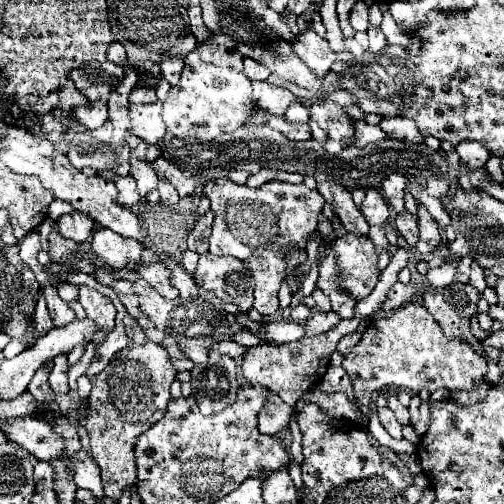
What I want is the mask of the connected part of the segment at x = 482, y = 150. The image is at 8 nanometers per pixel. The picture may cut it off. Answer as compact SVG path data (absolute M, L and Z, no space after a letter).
M471 140L457 144L457 154L461 156L461 160L465 164L473 164L473 168L481 168L489 160L487 148L483 144L477 144L477 142L471 142Z

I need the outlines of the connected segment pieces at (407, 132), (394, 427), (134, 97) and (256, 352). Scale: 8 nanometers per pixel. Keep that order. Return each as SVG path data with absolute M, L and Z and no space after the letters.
M393 116L393 118L383 118L379 124L389 136L397 138L397 140L405 140L405 142L413 142L419 144L423 140L423 136L419 134L417 126L413 120L409 118L401 118L401 116Z
M385 406L385 408L379 408L379 418L381 418L381 424L383 428L395 438L395 440L401 440L403 434L401 434L401 424L397 422L395 414Z
M138 86L129 94L129 101L133 104L150 104L154 103L156 100L157 96L153 87L141 88L141 86Z
M357 318L351 320L341 320L335 328L331 328L329 332L321 334L321 336L313 336L313 338L301 338L295 342L289 342L287 346L269 346L269 344L257 344L247 348L247 352L241 358L241 370L243 376L253 382L253 384L261 384L271 388L273 394L279 394L287 404L295 406L297 400L311 388L315 388L321 378L325 376L327 368L329 368L329 358L337 348L337 342L347 336L353 334L359 326Z

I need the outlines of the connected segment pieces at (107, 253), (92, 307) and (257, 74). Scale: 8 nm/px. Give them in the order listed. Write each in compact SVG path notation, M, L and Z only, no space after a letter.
M99 228L93 234L93 250L97 258L107 264L109 268L127 268L129 264L141 262L143 246L133 238L123 238L121 234L115 234L111 230Z
M79 286L79 302L85 308L87 318L93 320L93 324L97 326L97 330L107 334L107 332L111 332L115 328L117 310L115 310L115 306L111 304L111 300L107 296L99 294L93 288Z
M245 58L245 74L249 80L267 80L267 76L271 74L263 64L251 60L251 58Z

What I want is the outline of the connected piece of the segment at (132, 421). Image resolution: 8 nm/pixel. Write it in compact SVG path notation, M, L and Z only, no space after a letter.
M147 340L145 344L129 344L117 352L103 372L91 378L93 390L87 398L87 418L85 430L91 440L91 454L101 466L103 492L111 500L119 500L121 492L137 482L135 464L135 442L165 414L171 400L169 386L175 380L177 370L173 368L167 352Z

